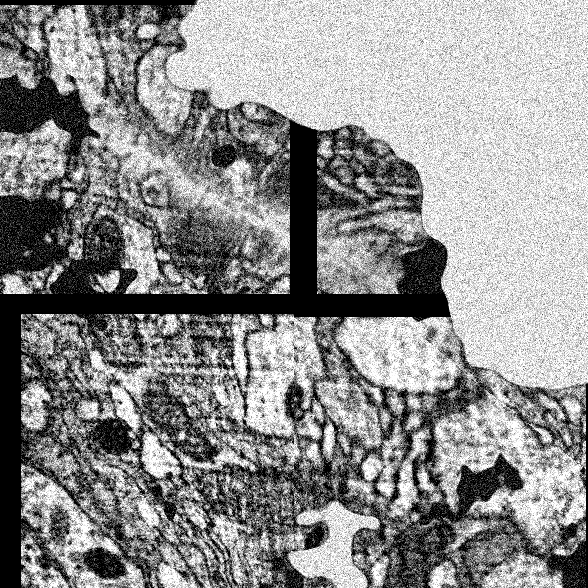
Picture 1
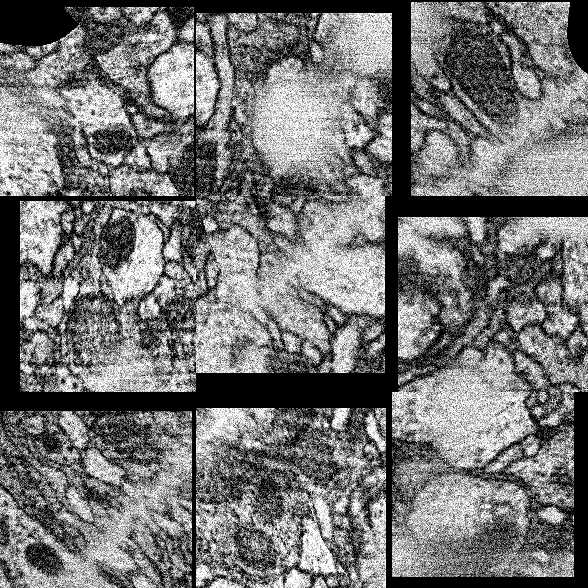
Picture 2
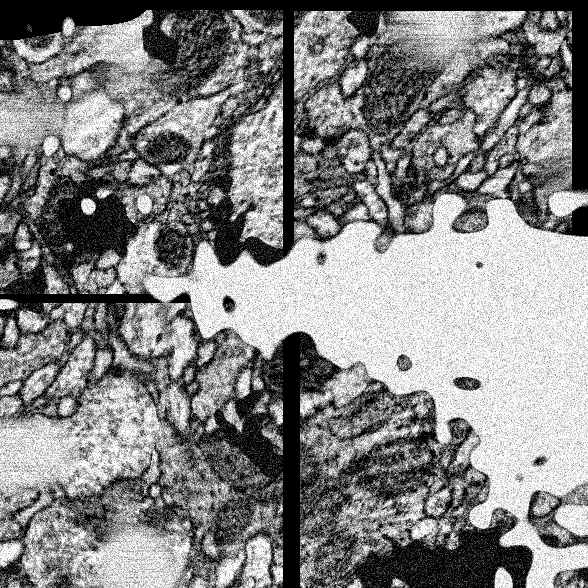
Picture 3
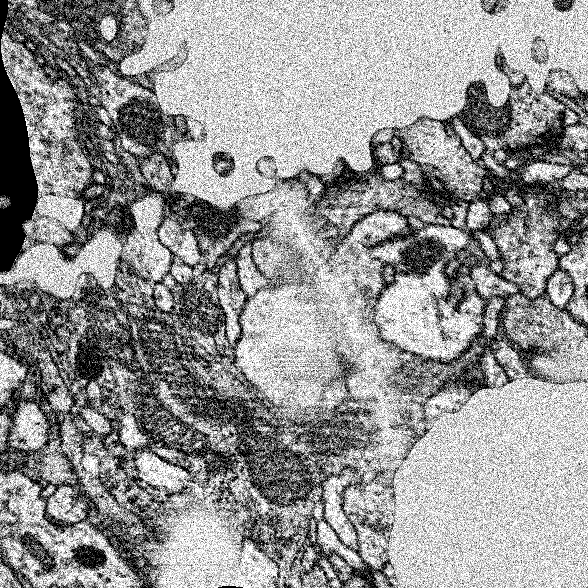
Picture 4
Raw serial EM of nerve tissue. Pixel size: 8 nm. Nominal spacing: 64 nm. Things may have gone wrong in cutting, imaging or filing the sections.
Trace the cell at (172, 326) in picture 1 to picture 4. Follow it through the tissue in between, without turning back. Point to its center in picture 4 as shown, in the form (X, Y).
(163, 297)

